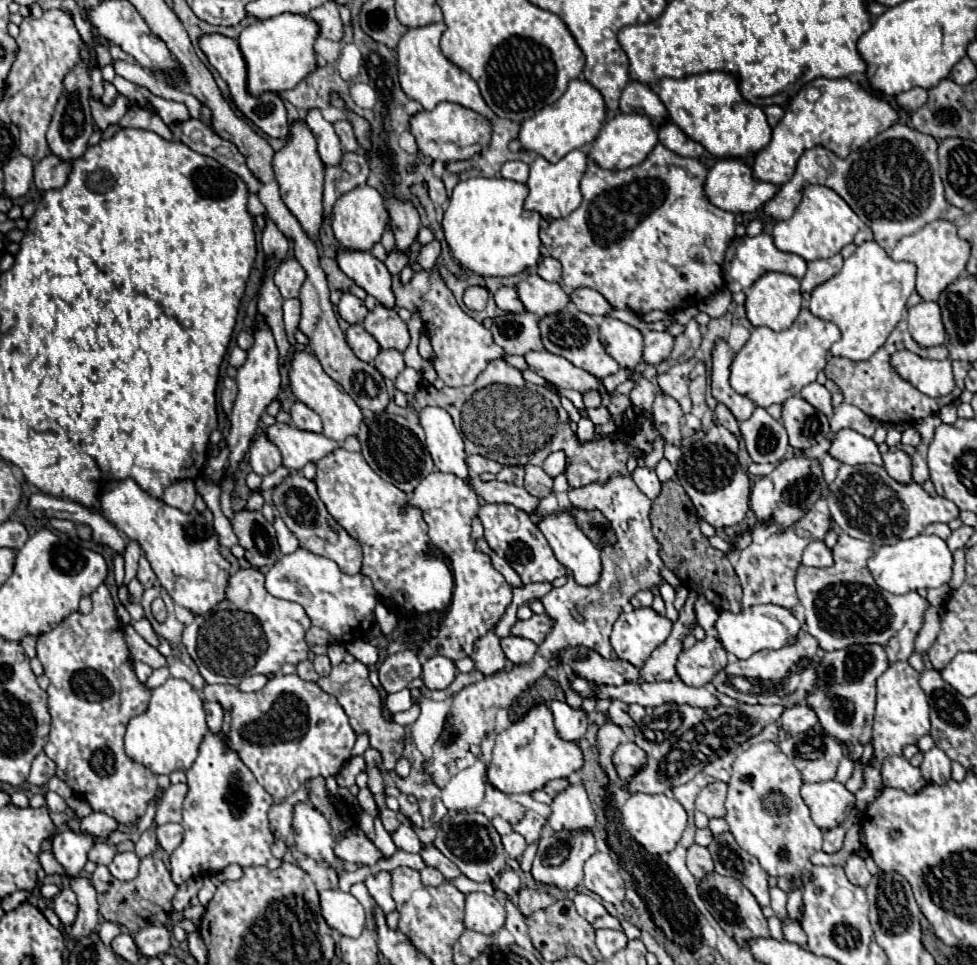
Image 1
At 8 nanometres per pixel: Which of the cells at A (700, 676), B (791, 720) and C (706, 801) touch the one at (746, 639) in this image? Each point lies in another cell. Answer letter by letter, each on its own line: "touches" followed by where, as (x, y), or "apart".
A: touches (722, 644)
B: apart
C: apart

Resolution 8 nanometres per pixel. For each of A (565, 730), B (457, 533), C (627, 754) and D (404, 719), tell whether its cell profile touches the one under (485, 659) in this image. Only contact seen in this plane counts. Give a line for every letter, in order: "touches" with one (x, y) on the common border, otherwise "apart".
A: apart
B: touches (477, 640)
C: apart
D: apart

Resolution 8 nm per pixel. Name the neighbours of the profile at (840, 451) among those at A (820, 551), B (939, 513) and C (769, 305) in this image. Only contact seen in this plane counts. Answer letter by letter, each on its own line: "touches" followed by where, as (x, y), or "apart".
A: apart
B: touches (862, 464)
C: apart

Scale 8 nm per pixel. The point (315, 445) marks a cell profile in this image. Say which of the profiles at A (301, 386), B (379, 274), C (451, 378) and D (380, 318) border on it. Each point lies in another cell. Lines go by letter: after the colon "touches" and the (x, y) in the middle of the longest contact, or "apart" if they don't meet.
A: touches (331, 438)
B: apart
C: apart
D: apart

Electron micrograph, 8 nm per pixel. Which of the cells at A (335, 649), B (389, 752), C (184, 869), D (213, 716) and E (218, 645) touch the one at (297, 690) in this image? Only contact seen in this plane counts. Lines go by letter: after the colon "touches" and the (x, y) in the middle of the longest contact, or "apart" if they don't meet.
A: apart
B: touches (339, 704)
C: touches (251, 771)
D: touches (215, 700)
E: touches (222, 683)

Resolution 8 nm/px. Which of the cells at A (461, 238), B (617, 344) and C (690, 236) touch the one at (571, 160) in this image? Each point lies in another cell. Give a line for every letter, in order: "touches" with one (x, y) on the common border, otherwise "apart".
A: touches (528, 208)
B: apart
C: touches (581, 195)

